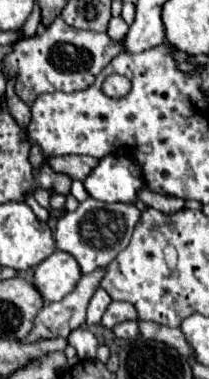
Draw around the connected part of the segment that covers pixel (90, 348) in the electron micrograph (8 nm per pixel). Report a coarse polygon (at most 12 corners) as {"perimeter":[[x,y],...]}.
{"perimeter":[[79,327],[67,337],[79,359],[95,359],[97,339]]}

